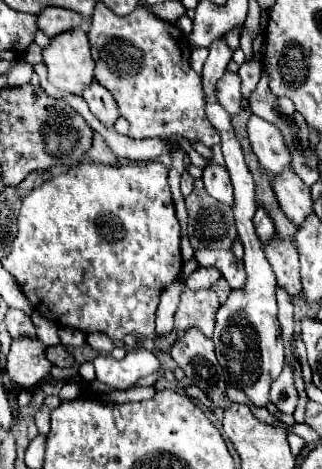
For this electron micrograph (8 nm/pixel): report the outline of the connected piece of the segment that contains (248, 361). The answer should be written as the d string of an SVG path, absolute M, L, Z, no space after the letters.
M217 39L211 43L209 47L209 57L205 61L203 67L203 89L207 95L207 115L211 119L211 123L215 125L215 129L221 135L221 149L225 155L225 167L231 173L231 181L235 187L235 223L237 223L237 233L243 241L245 247L245 271L247 271L247 283L243 289L235 289L231 291L229 299L219 307L217 311L217 323L215 323L215 331L213 331L213 343L215 343L215 353L219 359L219 365L223 367L223 373L227 373L227 383L231 387L241 387L249 399L257 405L257 407L265 407L267 405L267 391L271 381L275 379L275 375L279 375L279 371L283 371L283 341L281 341L281 331L279 331L279 321L277 321L277 301L275 301L275 275L263 255L263 245L259 241L259 237L255 235L253 229L253 215L257 209L255 203L255 185L251 179L251 173L245 165L243 159L243 151L239 141L235 139L235 131L231 125L231 117L227 111L223 111L223 107L219 107L219 101L215 99L215 83L221 79L221 75L227 71L227 63L231 61L233 51L229 49L229 45L225 43L225 39Z

